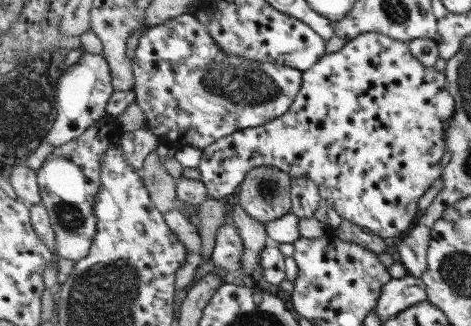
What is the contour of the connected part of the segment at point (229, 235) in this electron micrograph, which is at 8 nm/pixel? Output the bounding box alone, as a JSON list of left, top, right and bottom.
[213,225,244,273]

